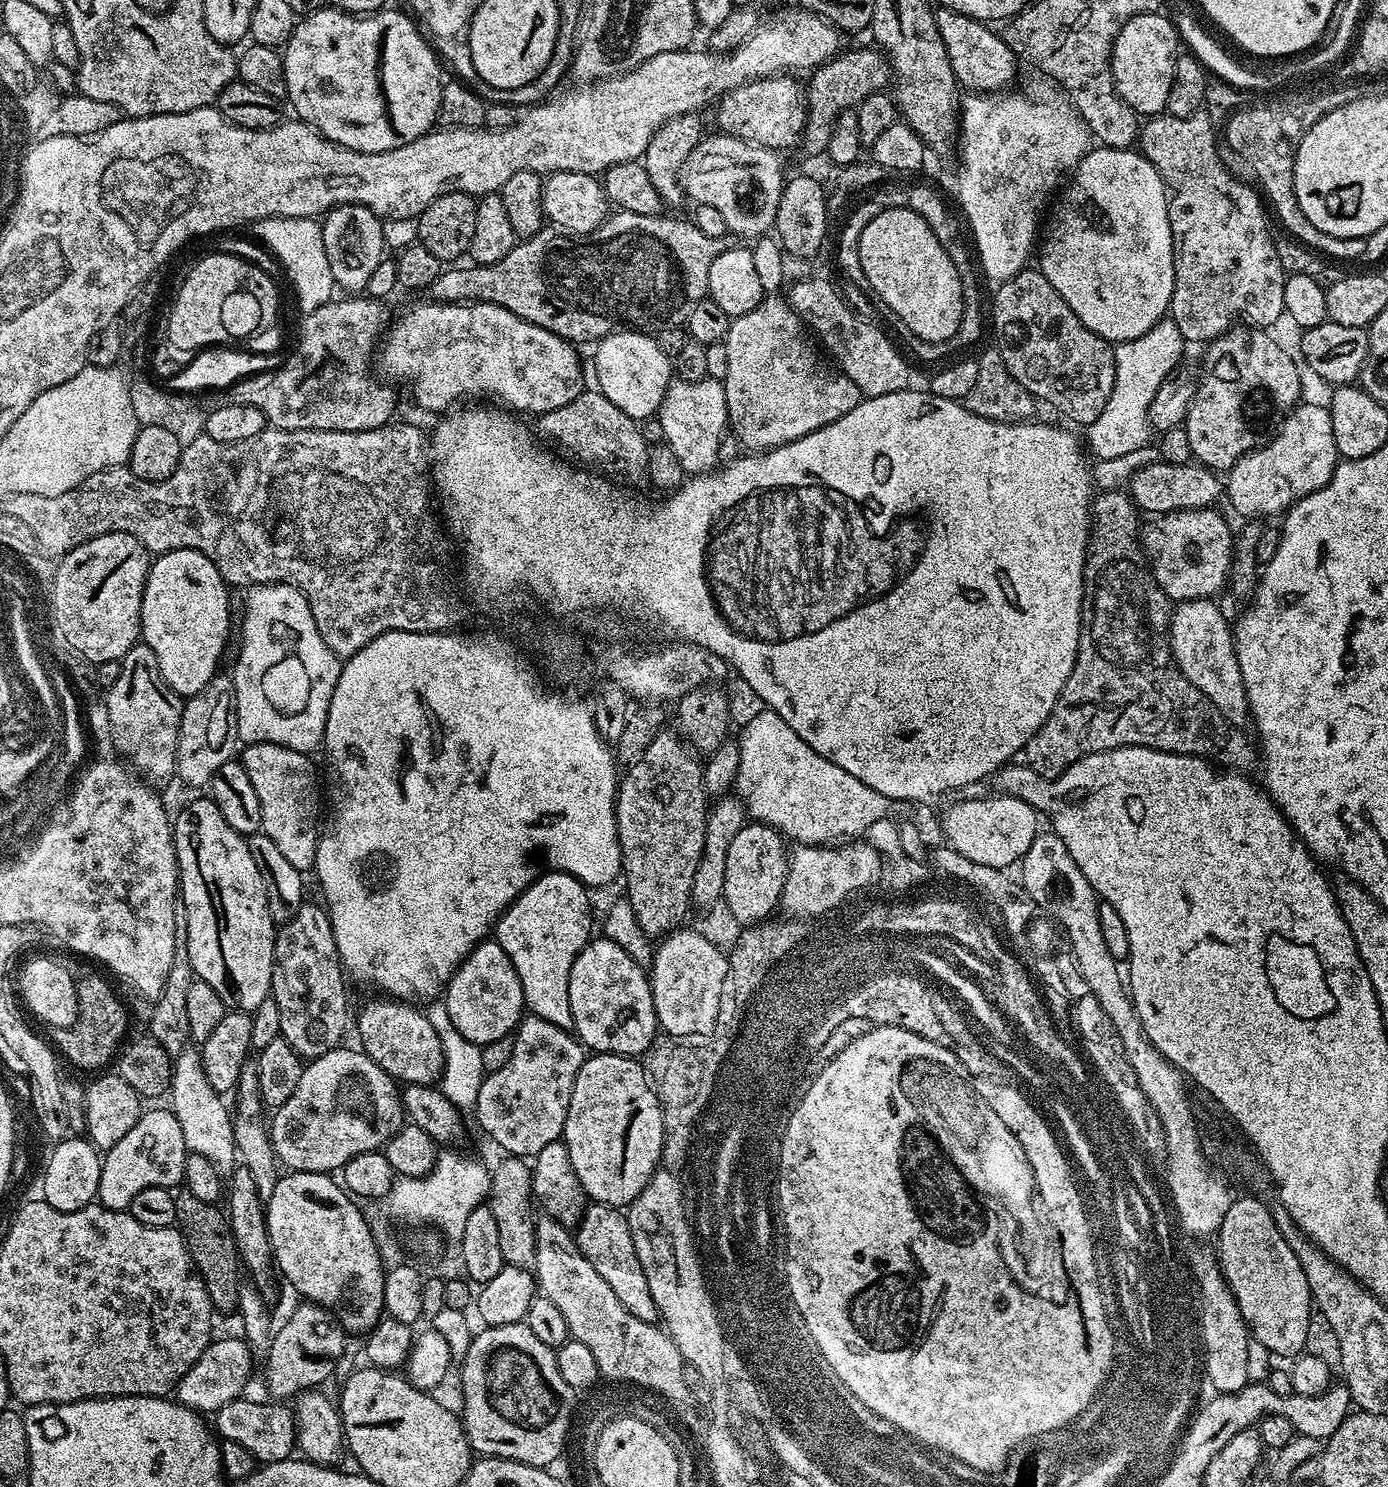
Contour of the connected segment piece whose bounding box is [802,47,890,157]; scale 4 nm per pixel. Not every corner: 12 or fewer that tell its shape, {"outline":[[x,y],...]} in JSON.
{"outline":[[841,51],[809,75],[802,148],[827,153],[832,123],[889,87],[883,51]]}

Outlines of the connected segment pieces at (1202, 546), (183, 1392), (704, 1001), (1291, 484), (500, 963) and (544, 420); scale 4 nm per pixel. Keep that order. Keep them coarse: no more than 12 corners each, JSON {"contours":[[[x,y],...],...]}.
{"contours":[[[1215,507],[1169,512],[1142,532],[1173,602],[1219,597],[1234,532]],[[241,1337],[213,1339],[176,1385],[177,1403],[214,1414],[252,1374]],[[700,930],[655,945],[650,983],[667,1035],[717,1031],[728,956]],[[1300,402],[1227,469],[1242,518],[1279,517],[1337,463],[1327,408]],[[492,938],[459,964],[442,1002],[481,1046],[513,1035],[522,982]],[[599,390],[543,413],[542,435],[589,469],[648,467],[641,425]]]}

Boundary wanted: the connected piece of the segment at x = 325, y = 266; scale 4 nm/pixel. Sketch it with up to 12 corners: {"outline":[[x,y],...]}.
{"outline":[[315,219],[251,225],[288,271],[301,313],[334,296]]}

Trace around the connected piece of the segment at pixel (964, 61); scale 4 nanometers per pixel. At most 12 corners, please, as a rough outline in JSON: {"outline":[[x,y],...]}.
{"outline":[[935,9],[961,89],[1013,87],[1018,57],[987,23]]}

